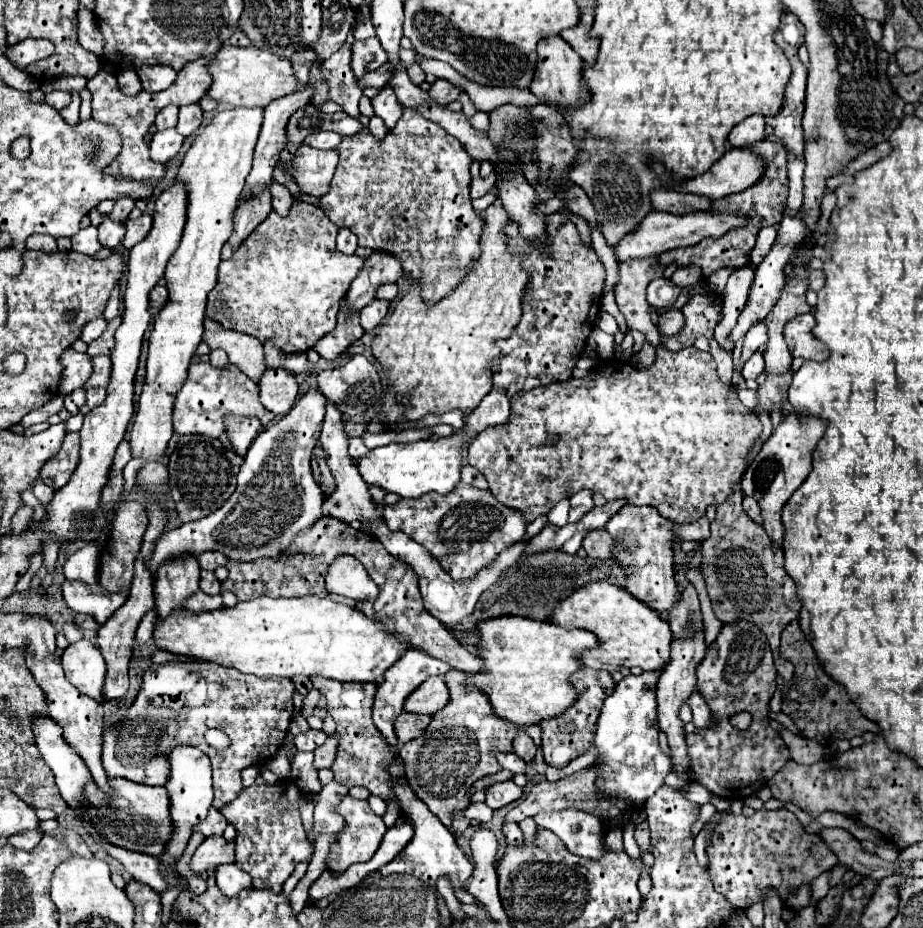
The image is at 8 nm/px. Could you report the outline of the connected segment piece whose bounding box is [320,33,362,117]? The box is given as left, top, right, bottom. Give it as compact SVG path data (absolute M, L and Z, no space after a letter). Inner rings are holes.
M350 33L346 43L326 61L320 65L322 81L328 87L328 95L334 103L338 103L344 113L350 117L360 117L358 101L362 97L362 91L356 87L358 77L350 69L350 45L354 41L354 35Z

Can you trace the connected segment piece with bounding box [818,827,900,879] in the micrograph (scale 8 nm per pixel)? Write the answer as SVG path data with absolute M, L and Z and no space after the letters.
M824 827L818 835L834 851L834 855L838 857L838 863L852 869L856 875L864 875L864 877L872 877L872 879L884 879L884 877L896 873L900 867L898 861L890 863L890 861L884 861L876 855L862 851L860 843L846 829Z

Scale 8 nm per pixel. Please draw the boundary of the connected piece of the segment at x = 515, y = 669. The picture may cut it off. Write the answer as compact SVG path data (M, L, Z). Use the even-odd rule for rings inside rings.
M498 617L484 623L478 623L480 631L480 647L482 647L482 659L486 673L472 675L470 685L474 683L478 689L482 689L492 707L494 713L514 725L528 727L534 723L540 723L544 719L552 719L566 711L566 707L572 707L578 699L578 693L574 691L574 685L570 683L570 675L574 675L578 669L582 669L582 651L598 647L598 637L584 629L572 629L566 631L560 625L552 621L532 621L522 617Z

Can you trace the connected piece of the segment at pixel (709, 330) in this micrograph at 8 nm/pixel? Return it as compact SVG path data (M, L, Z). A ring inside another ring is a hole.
M694 295L682 307L686 317L686 327L676 337L662 337L662 345L670 351L680 351L682 347L694 345L698 335L712 335L716 323L720 321L720 297L718 295Z

